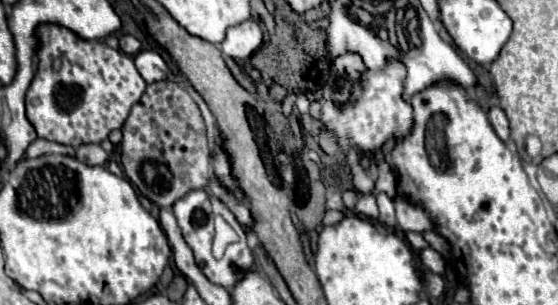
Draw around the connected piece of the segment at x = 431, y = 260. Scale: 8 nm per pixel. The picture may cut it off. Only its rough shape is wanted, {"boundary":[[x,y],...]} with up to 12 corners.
{"boundary":[[432,247],[420,251],[420,261],[432,273],[444,271],[444,261]]}

